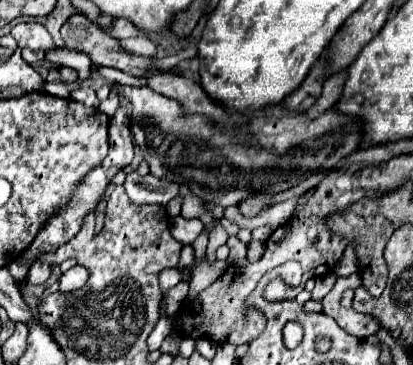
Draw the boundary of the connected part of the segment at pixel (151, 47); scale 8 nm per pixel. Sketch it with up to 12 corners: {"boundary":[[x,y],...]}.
{"boundary":[[144,36],[120,40],[132,54],[155,57],[155,44]]}

